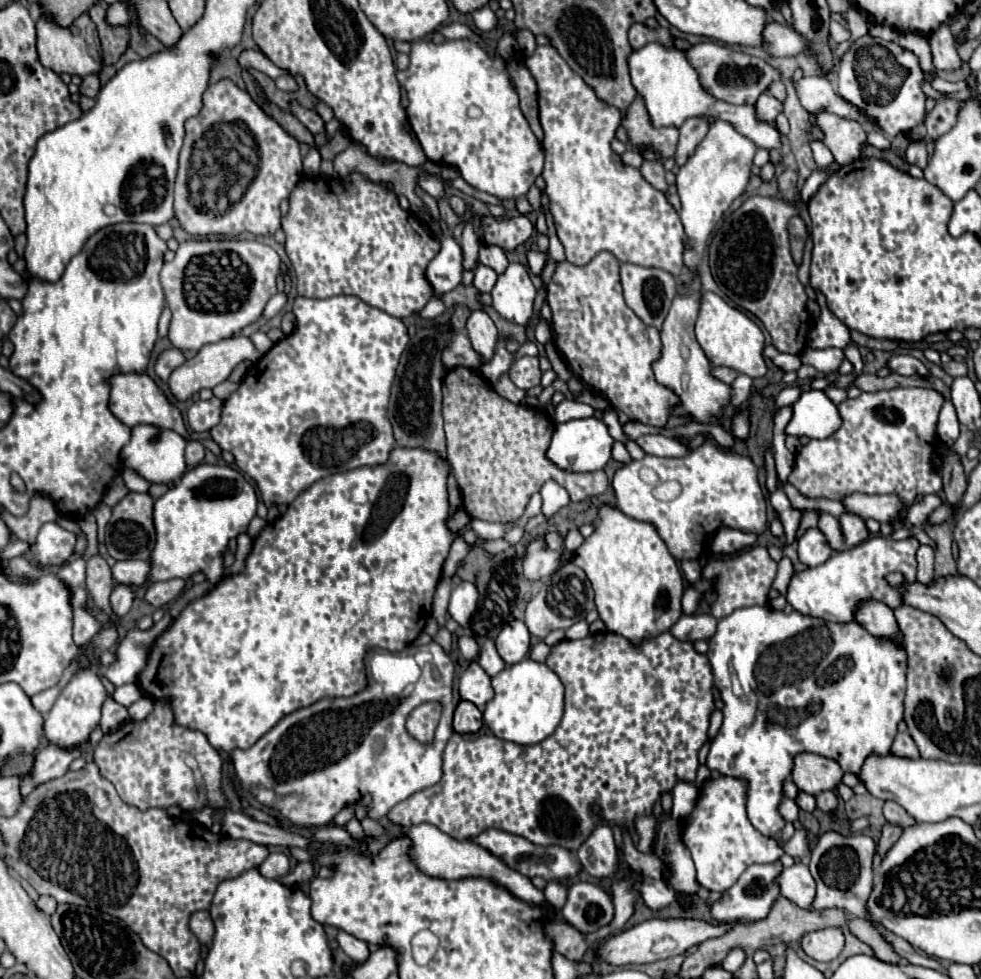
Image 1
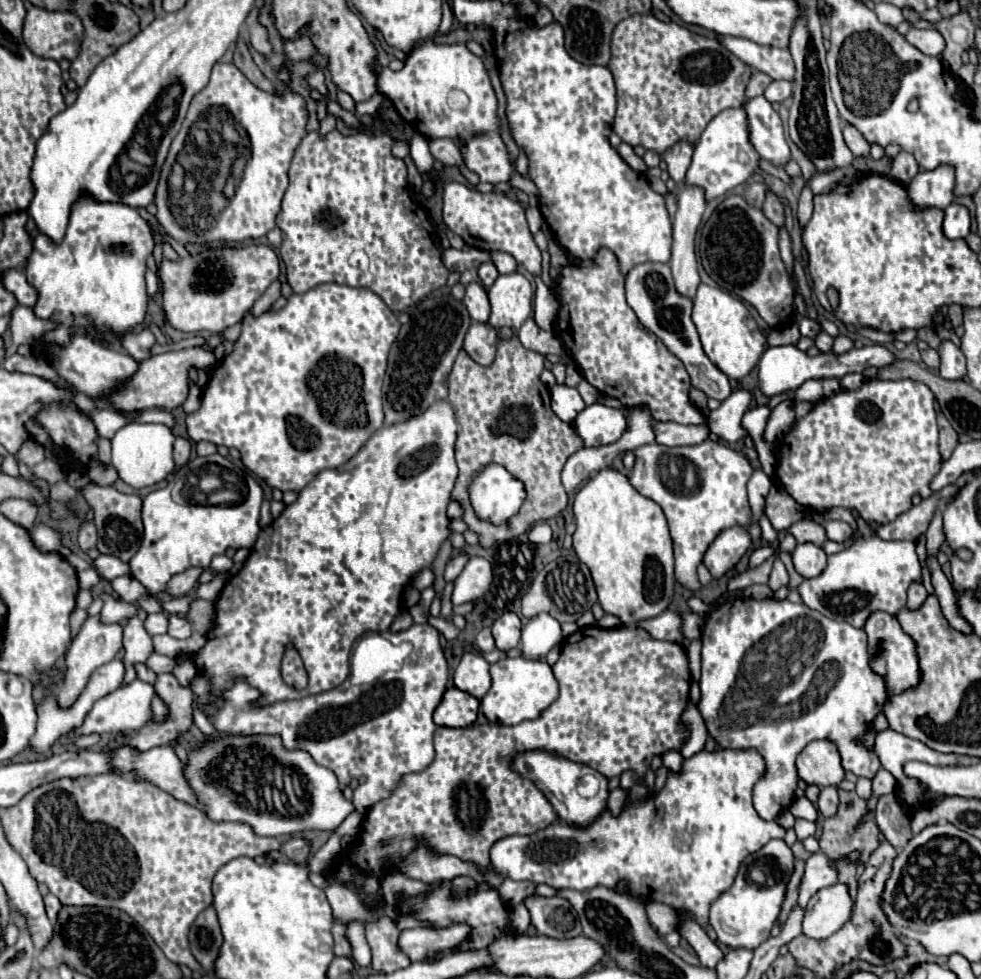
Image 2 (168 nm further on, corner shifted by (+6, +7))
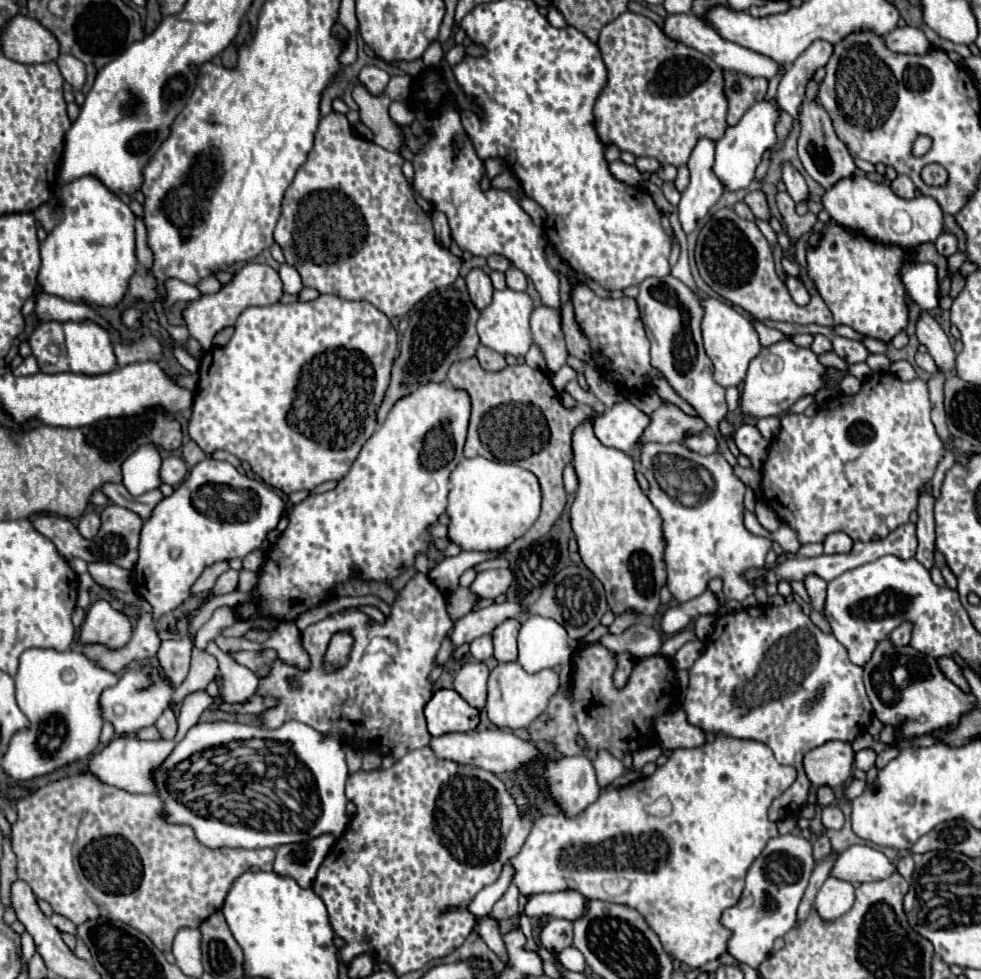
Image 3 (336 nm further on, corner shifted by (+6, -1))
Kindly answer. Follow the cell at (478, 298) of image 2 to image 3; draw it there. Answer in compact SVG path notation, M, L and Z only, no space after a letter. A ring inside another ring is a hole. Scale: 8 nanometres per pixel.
M475 268L475 270L471 270L467 274L465 282L467 282L469 298L475 304L475 308L485 310L489 306L489 302L491 302L491 296L493 296L493 286L489 282L489 276L483 270Z

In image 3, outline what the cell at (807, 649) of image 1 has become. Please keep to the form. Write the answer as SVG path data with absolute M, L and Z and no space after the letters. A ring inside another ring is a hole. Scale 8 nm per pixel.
M791 602L783 606L753 606L739 612L721 614L715 620L713 634L705 642L703 654L695 660L689 670L689 688L683 702L687 718L693 726L699 726L703 732L721 732L731 738L741 740L755 740L769 746L781 764L789 764L797 770L795 782L773 800L769 808L769 820L777 822L797 814L797 810L807 802L809 794L809 780L803 772L803 756L829 742L853 742L859 734L867 730L873 718L873 708L869 704L865 686L863 686L863 668L853 664L847 656L845 646L831 634L819 630L801 608ZM777 642L777 666L769 666L767 670L759 672L759 666L767 654L767 650Z

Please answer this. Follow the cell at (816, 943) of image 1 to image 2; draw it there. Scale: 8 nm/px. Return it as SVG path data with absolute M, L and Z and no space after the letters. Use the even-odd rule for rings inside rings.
M847 884L821 888L805 908L803 932L811 938L827 938L851 918L853 900Z

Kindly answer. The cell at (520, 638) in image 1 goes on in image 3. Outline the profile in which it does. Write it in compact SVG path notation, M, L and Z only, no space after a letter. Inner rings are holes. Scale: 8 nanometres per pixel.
M511 618L493 630L495 658L499 662L517 660L517 632L519 632L519 628L521 628L521 624Z

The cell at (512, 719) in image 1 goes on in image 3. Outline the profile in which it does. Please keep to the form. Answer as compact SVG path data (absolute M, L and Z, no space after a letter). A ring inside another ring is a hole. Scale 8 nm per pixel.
M505 662L491 670L489 674L489 696L487 696L487 714L497 728L527 728L539 714L545 712L549 698L559 690L559 674L555 670L541 670L537 674L527 674L517 662Z

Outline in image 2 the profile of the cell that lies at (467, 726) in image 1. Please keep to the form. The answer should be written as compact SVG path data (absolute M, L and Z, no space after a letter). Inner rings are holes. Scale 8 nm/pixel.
M453 686L445 690L441 704L433 714L433 722L445 728L463 728L475 722L477 710L479 710L479 700Z

